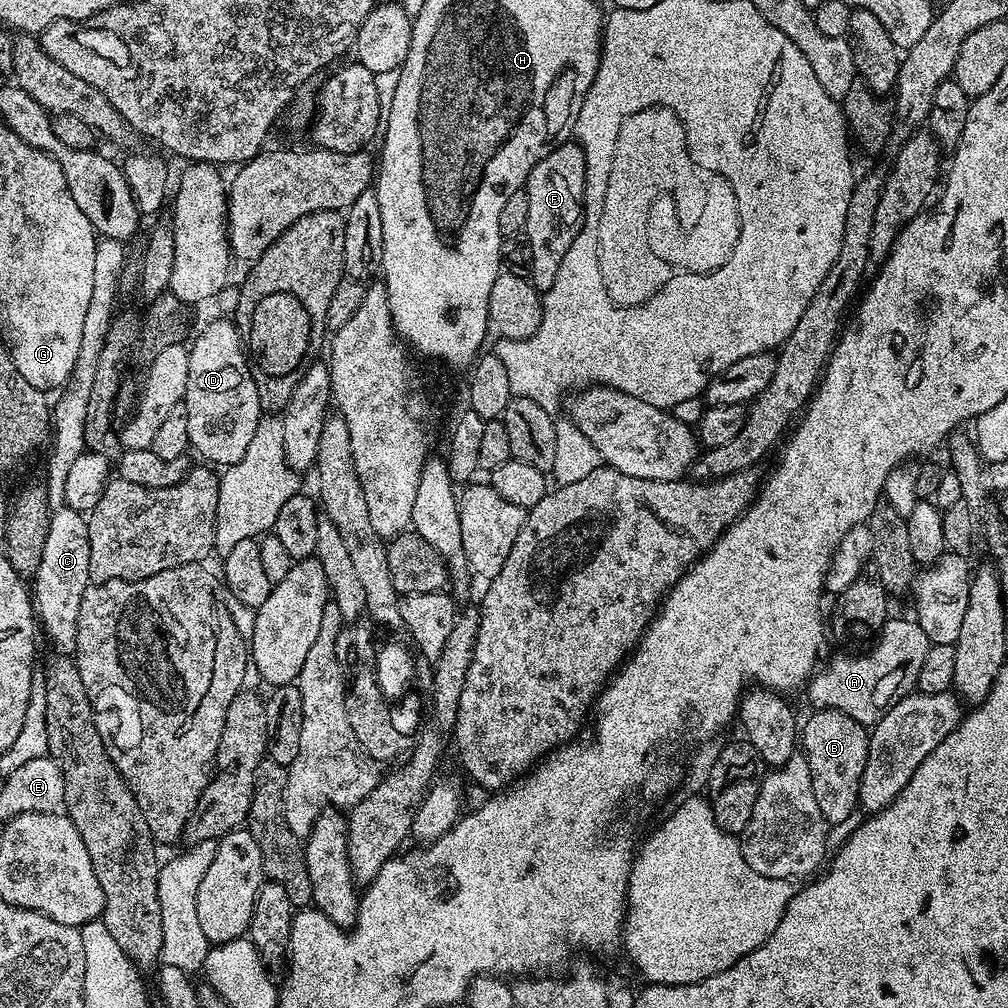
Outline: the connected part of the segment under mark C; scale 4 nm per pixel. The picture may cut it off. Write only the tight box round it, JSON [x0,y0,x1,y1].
[30,506,90,656]

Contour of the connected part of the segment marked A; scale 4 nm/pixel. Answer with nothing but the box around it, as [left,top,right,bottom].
[806,619,930,726]

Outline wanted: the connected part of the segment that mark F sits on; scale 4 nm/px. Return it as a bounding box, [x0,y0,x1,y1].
[522,142,586,294]

